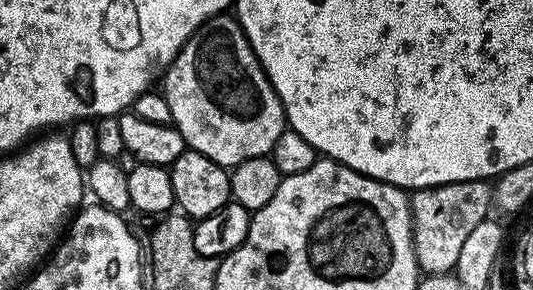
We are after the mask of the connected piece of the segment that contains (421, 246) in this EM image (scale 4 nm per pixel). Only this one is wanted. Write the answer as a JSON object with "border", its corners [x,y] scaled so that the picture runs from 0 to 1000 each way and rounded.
{"border":[[[856,624],[844,638],[811,638],[773,669],[775,848],[782,924],[792,945],[848,945],[857,924],[861,862],[876,810],[919,745],[925,707],[925,638],[908,624]]]}

